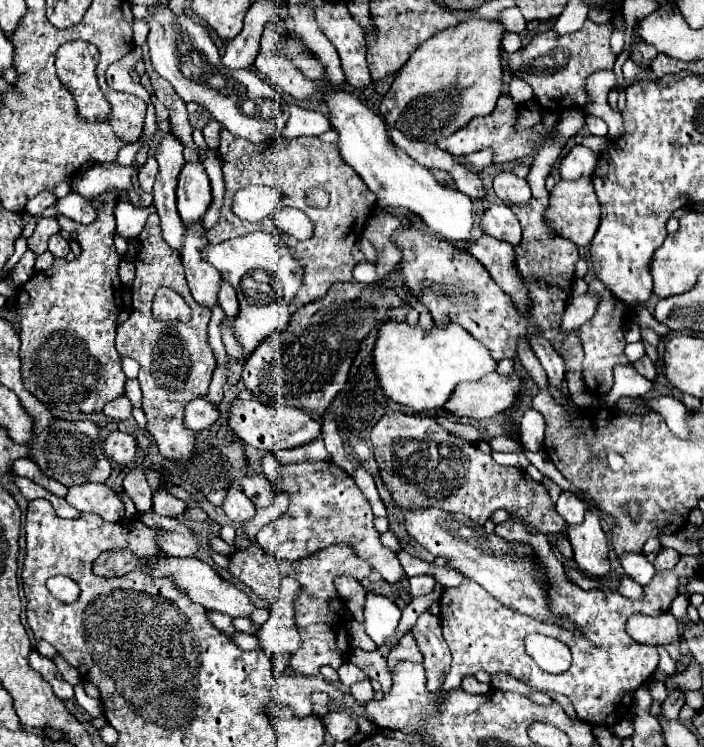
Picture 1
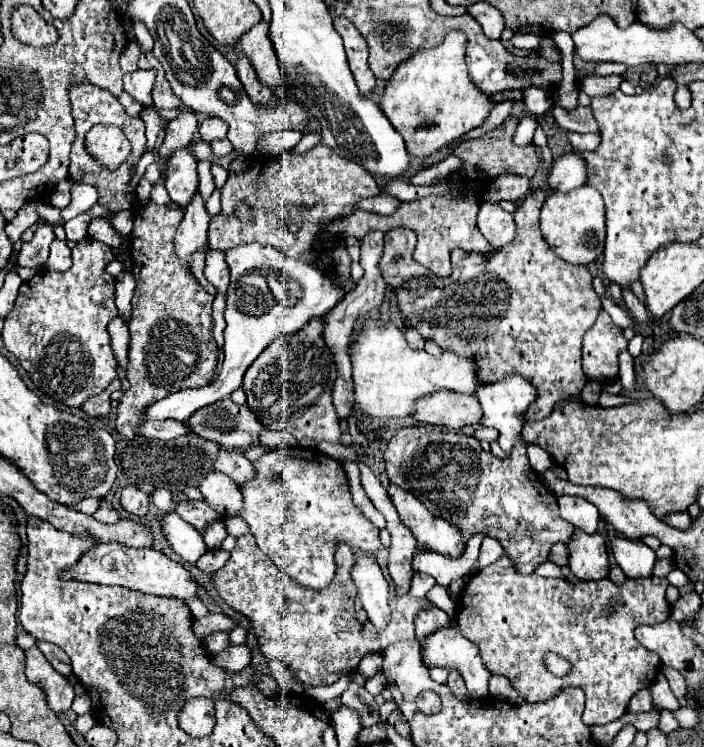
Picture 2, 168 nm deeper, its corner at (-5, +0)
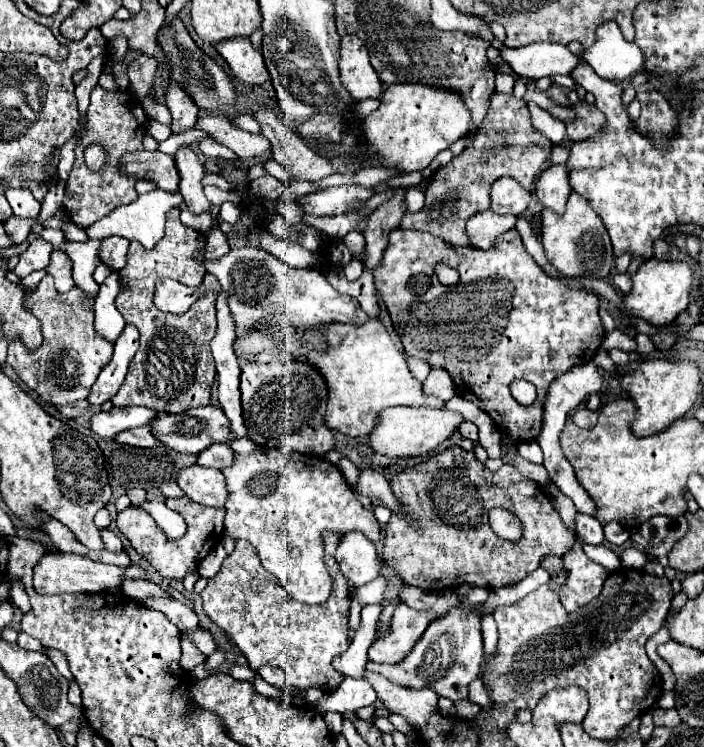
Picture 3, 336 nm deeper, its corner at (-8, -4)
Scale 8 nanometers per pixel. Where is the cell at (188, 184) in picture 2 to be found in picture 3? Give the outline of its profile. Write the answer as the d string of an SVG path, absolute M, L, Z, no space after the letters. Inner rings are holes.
M138 151L132 155L122 155L118 167L124 171L124 175L154 181L164 191L178 191L180 177L170 155L160 151Z

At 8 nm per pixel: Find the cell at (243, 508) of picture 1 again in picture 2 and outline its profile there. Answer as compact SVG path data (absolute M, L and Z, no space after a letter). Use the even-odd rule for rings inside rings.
M219 471L205 475L205 479L199 485L205 501L223 517L235 517L237 511L241 511L243 495L237 483L233 483L227 475L221 475Z

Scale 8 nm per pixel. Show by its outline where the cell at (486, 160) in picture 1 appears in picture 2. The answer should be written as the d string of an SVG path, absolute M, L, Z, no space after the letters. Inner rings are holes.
M525 115L519 119L519 125L517 125L517 131L513 135L513 143L517 145L529 145L533 143L533 133L537 129L537 119L533 115Z

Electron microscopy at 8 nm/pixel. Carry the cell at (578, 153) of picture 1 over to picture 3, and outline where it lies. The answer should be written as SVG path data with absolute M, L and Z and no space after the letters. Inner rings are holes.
M552 165L542 171L540 179L536 181L536 199L542 207L556 211L558 215L564 213L568 195L572 193L568 183L568 173L564 165Z

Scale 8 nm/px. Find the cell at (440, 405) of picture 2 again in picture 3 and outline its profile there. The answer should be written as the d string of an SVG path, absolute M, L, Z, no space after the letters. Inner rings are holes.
M390 407L380 413L376 429L370 433L368 443L378 455L386 455L390 459L408 459L408 457L420 457L434 451L444 439L452 435L452 429L456 429L464 419L458 413L452 413L448 409L430 409L430 407Z

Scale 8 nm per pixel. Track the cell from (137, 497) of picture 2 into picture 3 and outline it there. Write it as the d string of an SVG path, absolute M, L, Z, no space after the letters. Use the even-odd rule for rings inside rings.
M187 496L168 498L166 504L170 509L179 513L186 522L186 533L176 541L162 535L162 529L156 525L156 521L142 509L126 509L118 513L116 525L120 533L130 541L130 545L160 573L160 577L184 579L186 573L196 573L198 563L222 541L226 511L222 507L204 507L200 503L194 503Z

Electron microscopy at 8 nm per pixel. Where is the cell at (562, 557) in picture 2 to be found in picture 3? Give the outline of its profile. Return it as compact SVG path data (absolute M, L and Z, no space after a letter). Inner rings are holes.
M548 555L548 557L542 559L540 567L546 569L546 571L550 573L554 585L562 585L562 583L564 583L566 577L564 577L564 571L562 571L562 559L560 559L560 557L556 557L556 555Z

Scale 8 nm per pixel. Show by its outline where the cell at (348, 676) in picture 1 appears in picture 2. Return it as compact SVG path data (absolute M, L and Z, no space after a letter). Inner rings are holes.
M349 683L347 691L343 691L341 695L341 703L359 711L363 719L363 727L371 727L379 721L379 707L375 703L375 697L363 685Z

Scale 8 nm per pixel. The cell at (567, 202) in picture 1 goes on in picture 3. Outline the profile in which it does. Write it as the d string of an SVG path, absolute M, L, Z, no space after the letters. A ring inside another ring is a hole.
M572 193L566 203L566 213L560 217L550 209L542 211L542 247L546 259L556 267L562 277L590 277L604 279L612 273L614 255L610 237L600 223L600 217L588 207L588 201Z

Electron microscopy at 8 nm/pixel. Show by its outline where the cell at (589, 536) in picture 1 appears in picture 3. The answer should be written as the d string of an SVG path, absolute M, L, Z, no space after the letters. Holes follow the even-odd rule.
M576 543L572 551L564 555L566 585L560 587L560 603L566 611L576 611L596 599L608 577L608 571L586 557L582 545Z

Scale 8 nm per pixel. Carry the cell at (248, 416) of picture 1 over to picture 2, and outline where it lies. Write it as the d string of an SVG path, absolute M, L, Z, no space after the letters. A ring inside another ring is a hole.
M221 399L199 409L187 423L199 437L211 439L223 447L239 449L259 445L259 435L269 431L269 427L265 427L247 405L237 405L231 399Z

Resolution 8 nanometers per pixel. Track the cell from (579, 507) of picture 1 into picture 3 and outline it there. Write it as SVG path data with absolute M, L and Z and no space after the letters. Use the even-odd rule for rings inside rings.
M578 513L578 515L576 515L576 531L578 531L578 537L580 537L584 543L602 545L602 541L604 541L602 525L600 525L600 521L598 521L596 517L592 517L592 515Z

